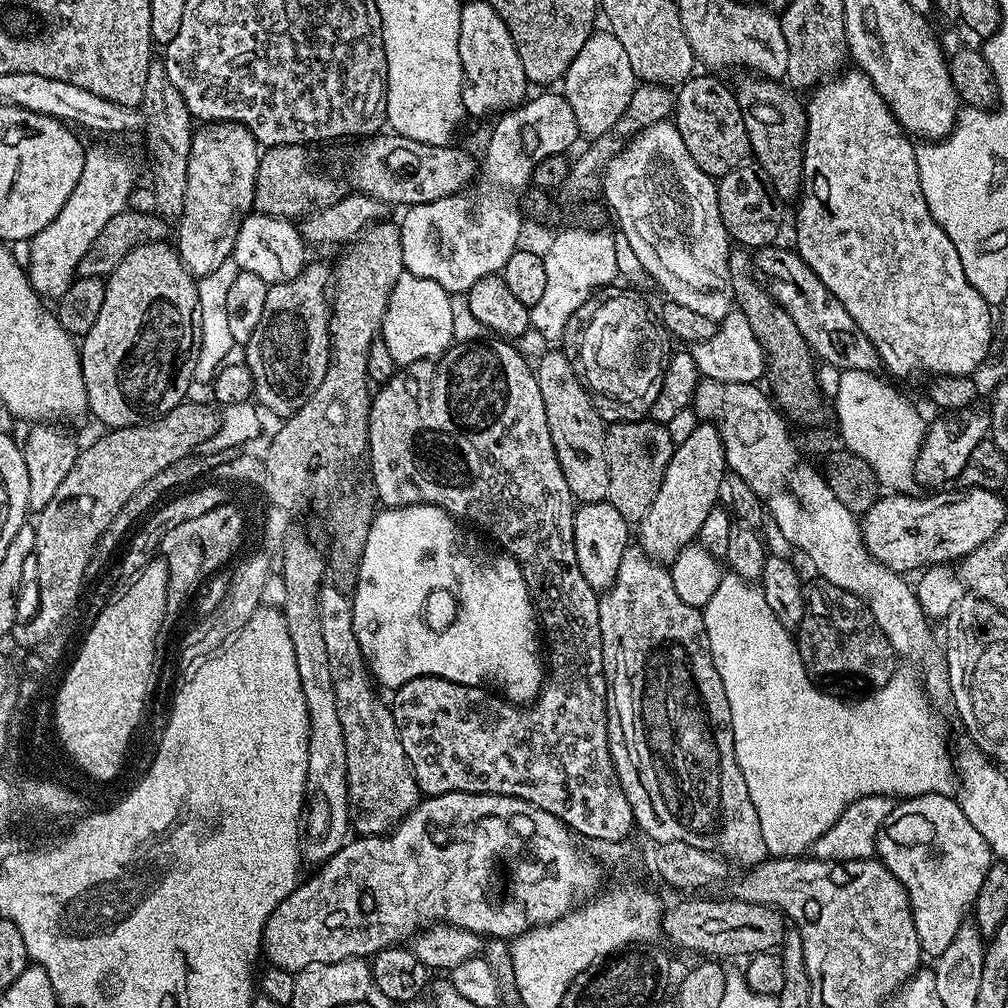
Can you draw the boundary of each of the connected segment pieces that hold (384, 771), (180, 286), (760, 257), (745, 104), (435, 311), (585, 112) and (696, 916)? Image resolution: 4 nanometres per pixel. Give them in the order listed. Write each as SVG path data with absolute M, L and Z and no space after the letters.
M325 587L320 593L320 621L346 742L352 826L360 836L383 836L392 832L416 807L422 793L406 758L406 750L402 750L402 738L392 717L392 709L376 697L374 677L368 671L362 646L358 646L354 634L351 599L336 588Z
M157 242L154 244L143 244L134 250L130 250L130 254L126 254L126 258L122 258L122 262L114 269L111 276L107 277L104 289L106 290L106 298L102 302L102 310L98 314L94 326L90 326L90 330L79 341L80 349L80 365L82 366L82 378L86 386L86 398L88 399L88 412L96 415L105 425L105 429L113 430L116 428L133 428L139 424L147 424L153 420L159 420L161 416L165 416L170 410L177 408L179 404L185 403L188 387L193 387L192 379L192 363L194 353L197 351L198 341L201 334L202 313L200 309L199 290L197 281L194 279L188 267L180 260L180 254L175 247L168 242Z
M769 246L755 253L754 267L762 277L762 283L768 293L794 318L794 326L802 330L802 338L812 347L813 353L823 363L832 364L841 370L866 370L876 372L881 367L878 350L870 342L868 334L860 329L850 314L846 314L846 306L822 286L822 278L806 266L806 262L791 247Z
M759 74L741 76L744 77L741 78L740 85L735 85L734 91L746 122L746 134L752 147L751 155L759 168L766 170L781 201L795 201L804 182L803 147L808 125L805 101L799 100L796 97L799 95L780 80L769 80L767 76Z
M405 274L398 278L390 294L384 315L382 339L390 350L393 365L411 366L422 360L435 361L454 344L454 316L451 313L452 296L438 282Z
M611 30L600 31L593 31L592 36L586 38L586 46L582 46L582 50L578 50L578 58L574 58L574 62L570 62L562 81L562 93L568 100L571 109L574 110L577 126L585 137L588 135L588 138L595 138L615 129L618 118L622 118L622 114L626 114L626 106L630 106L630 98L638 86L634 66L630 66L630 58L626 55L622 42L618 42L618 38Z
M684 898L681 904L676 904L662 918L662 932L669 936L680 948L688 952L701 952L704 958L722 958L718 956L741 956L747 958L756 956L759 952L776 952L784 943L786 917L778 908L767 903L751 904L745 900L696 900L700 898Z

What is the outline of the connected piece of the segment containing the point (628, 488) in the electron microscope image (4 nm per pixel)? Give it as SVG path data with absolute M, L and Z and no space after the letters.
M651 418L607 425L606 462L610 470L607 501L629 522L639 522L646 518L662 486L674 447L674 439L668 431L665 425Z

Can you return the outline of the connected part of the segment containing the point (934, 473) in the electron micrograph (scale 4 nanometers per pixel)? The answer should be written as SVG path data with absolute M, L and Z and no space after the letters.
M976 407L960 408L947 417L949 420L936 420L933 424L931 421L927 425L920 453L916 456L916 481L919 485L925 484L928 490L940 490L951 485L948 484L951 480L959 481L962 466L966 466L974 446L990 436L992 413L987 407Z

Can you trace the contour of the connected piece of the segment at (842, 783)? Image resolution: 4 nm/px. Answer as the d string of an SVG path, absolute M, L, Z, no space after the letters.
M724 574L716 592L707 605L702 608L706 634L710 638L710 654L714 658L714 666L718 670L718 678L722 678L722 686L726 686L726 702L730 702L730 722L734 734L734 754L738 766L742 770L742 778L746 778L746 786L750 790L750 802L754 802L754 810L758 810L758 826L762 826L762 838L766 842L766 850L772 858L800 858L811 849L812 844L838 822L842 810L850 806L850 802L858 802L858 798L867 796L886 796L889 798L911 798L925 796L935 792L951 793L954 788L954 756L948 752L948 736L940 725L938 717L932 713L933 701L928 699L921 681L912 676L897 674L890 682L879 685L869 696L847 704L836 696L827 696L822 689L816 688L817 681L810 675L808 667L802 662L800 649L793 633L766 606L764 593L755 583L743 580L741 576Z

